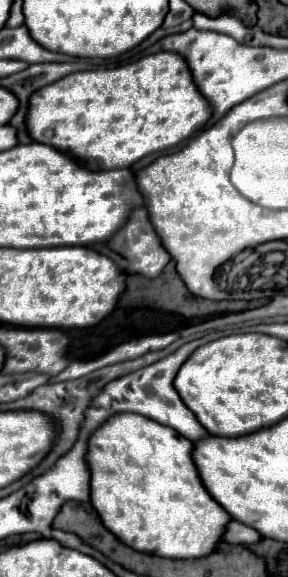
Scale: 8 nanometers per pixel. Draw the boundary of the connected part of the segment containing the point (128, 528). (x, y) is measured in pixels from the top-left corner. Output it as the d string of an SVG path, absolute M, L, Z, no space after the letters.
M120 413L114 415L112 419L108 419L92 437L90 437L90 445L88 445L88 467L90 467L90 497L92 497L92 505L98 511L102 523L120 539L124 541L128 547L136 549L136 551L144 551L144 553L152 553L152 555L160 555L160 557L168 557L168 559L198 559L198 557L206 557L210 553L214 553L218 549L218 543L226 531L226 525L232 521L232 517L226 513L226 509L214 501L214 497L208 493L208 489L204 487L204 483L200 481L200 473L194 465L194 457L192 457L192 449L194 443L188 441L186 437L178 435L174 429L160 425L156 421L150 421L148 417L140 417L136 413Z

